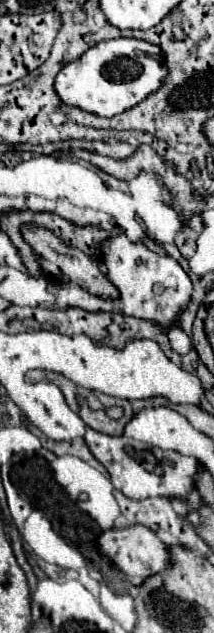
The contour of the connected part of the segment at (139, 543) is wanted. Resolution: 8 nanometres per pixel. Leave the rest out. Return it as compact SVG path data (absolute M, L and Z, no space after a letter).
M141 524L123 528L123 530L117 530L117 528L105 530L99 538L99 544L101 544L101 550L119 566L119 570L125 574L126 579L128 576L149 578L151 574L165 572L171 566L169 546L163 544L153 530L149 530Z

